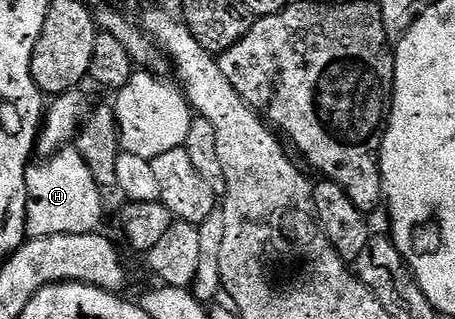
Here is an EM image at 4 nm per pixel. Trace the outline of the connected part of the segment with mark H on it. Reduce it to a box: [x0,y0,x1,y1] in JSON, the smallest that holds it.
[25,147,103,238]

